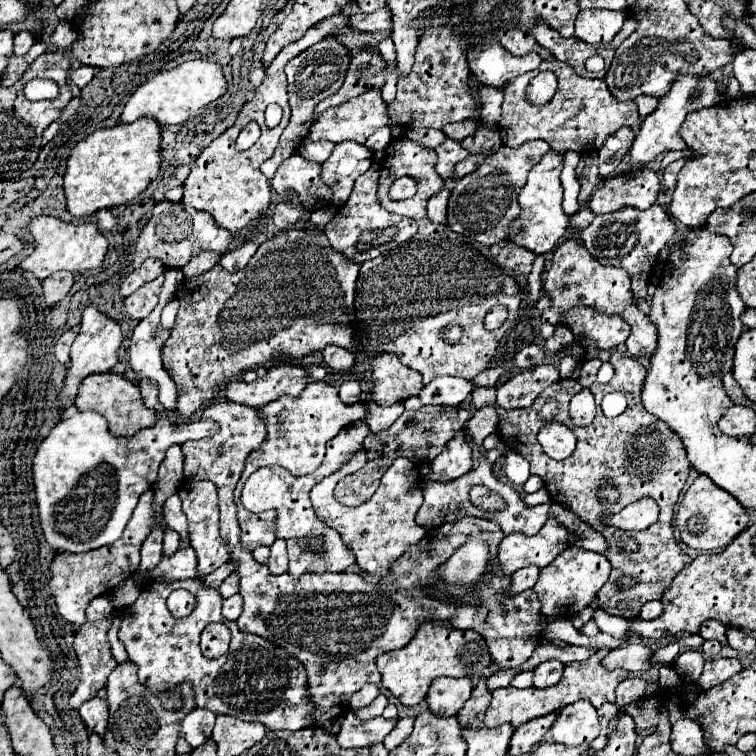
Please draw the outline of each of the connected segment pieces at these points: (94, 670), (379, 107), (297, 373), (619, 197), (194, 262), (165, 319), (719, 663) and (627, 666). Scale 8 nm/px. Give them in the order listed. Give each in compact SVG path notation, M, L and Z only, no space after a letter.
M97 596L95 600L91 600L91 604L87 606L87 622L83 626L79 626L79 630L75 632L75 642L73 648L77 652L77 660L79 660L79 670L81 670L81 678L79 678L79 686L77 690L69 696L69 706L71 710L77 710L81 706L81 702L97 696L97 692L105 686L107 676L111 674L111 670L115 668L117 660L111 656L109 652L109 642L107 642L107 630L111 626L115 618L115 608L113 604L107 600L107 596Z
M371 90L365 92L357 98L351 98L349 102L327 110L323 116L317 118L317 122L311 126L311 140L329 140L329 142L345 142L345 140L355 140L359 144L363 144L377 128L387 126L389 118L387 118L387 106L381 100L381 92L379 90Z
M273 362L265 378L257 378L255 382L231 380L227 382L223 394L229 402L261 408L285 394L299 396L307 386L307 378L307 370L299 366L291 366L287 362Z
M643 168L635 174L637 178L621 178L613 174L611 178L605 178L601 188L595 190L595 194L589 200L591 210L599 210L599 214L615 212L625 206L633 206L637 210L647 210L651 204L655 204L657 194L661 192L661 180L659 174Z
M195 252L189 260L189 264L183 266L181 270L183 270L185 278L195 278L195 276L211 270L215 266L217 258L219 258L217 252Z
M171 298L171 300L165 304L165 308L163 308L163 314L161 314L161 328L173 328L177 310L179 310L179 298Z
M719 658L719 660L707 660L704 665L701 678L699 678L699 689L709 690L716 685L729 680L733 674L743 670L741 662L737 658Z
M623 644L615 650L611 650L603 658L603 668L605 670L623 668L623 670L629 670L629 672L647 670L651 666L651 664L647 664L649 656L651 656L651 648L647 648L643 644Z

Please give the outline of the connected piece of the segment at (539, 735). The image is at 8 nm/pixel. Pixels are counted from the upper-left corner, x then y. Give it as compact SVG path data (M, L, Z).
M557 712L547 714L547 716L541 716L541 718L535 718L535 720L527 722L527 724L521 724L515 730L513 738L511 738L511 746L521 746L523 748L523 754L531 752L533 746L539 744L545 738L545 734L553 726L555 718L557 718Z

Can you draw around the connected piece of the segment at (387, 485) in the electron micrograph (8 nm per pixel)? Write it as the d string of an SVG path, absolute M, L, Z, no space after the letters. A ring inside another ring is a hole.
M357 450L351 460L341 466L339 470L323 478L313 490L311 490L311 502L315 514L331 528L335 528L343 542L355 550L357 564L361 570L365 570L371 576L383 578L391 564L415 542L419 542L427 532L423 526L417 526L415 514L423 504L423 480L419 478L419 468L407 458L395 458L395 462L387 468L387 472L381 478L381 484L377 492L361 506L357 508L345 508L333 498L335 484L345 476L356 472L367 462L367 452Z

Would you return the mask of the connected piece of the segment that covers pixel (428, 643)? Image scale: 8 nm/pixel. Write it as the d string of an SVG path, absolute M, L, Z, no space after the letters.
M423 622L411 642L405 648L385 652L377 658L377 668L383 676L383 686L399 698L405 706L419 704L429 684L439 676L473 676L483 674L483 670L489 666L489 652L485 646L485 640L475 630L457 630L449 622Z

